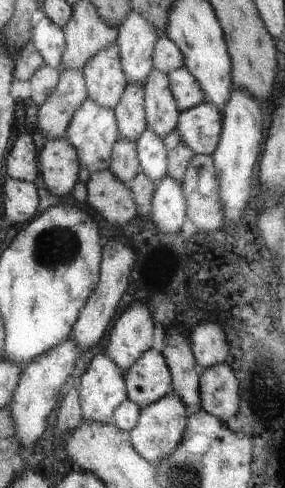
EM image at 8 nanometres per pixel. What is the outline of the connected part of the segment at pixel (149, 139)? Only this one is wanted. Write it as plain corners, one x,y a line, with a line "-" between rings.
148,127
137,140
139,159
144,174
147,174
155,186
168,175
169,158
165,137

